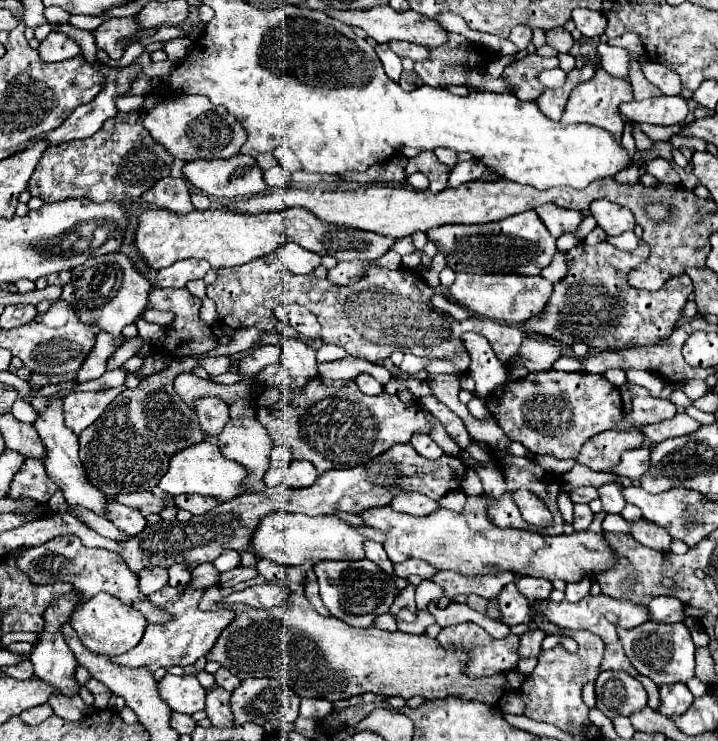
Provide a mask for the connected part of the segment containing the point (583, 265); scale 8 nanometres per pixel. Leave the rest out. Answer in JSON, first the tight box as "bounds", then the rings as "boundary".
{"bounds":[522,240,692,350],"boundary":[[[640,240],[640,246],[632,252],[618,250],[616,246],[602,242],[590,248],[588,244],[578,244],[572,250],[568,250],[568,276],[554,286],[554,292],[550,296],[550,302],[542,310],[540,316],[528,320],[522,324],[522,328],[530,334],[540,334],[546,338],[554,338],[558,344],[572,346],[576,342],[584,342],[592,348],[602,348],[602,350],[618,350],[618,348],[634,348],[634,346],[652,346],[660,344],[670,336],[670,332],[676,328],[676,322],[680,320],[680,312],[684,304],[688,302],[688,294],[692,292],[692,280],[688,274],[680,274],[670,278],[660,290],[656,292],[646,292],[646,290],[636,290],[628,284],[628,272],[636,268],[640,262],[648,260],[650,246]]]}

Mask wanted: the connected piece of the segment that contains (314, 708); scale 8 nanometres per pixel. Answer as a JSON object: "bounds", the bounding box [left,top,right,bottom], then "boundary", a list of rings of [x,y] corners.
{"bounds":[300,698,334,720],"boundary":[[[302,698],[300,700],[300,716],[302,718],[322,720],[330,712],[334,712],[334,710],[332,710],[332,704],[328,700],[320,700],[320,698]]]}

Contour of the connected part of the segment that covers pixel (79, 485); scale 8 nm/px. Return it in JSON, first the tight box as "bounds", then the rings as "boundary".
{"bounds":[34,398,106,518],"boundary":[[[52,398],[46,406],[44,412],[38,412],[38,418],[34,420],[34,428],[46,448],[46,458],[44,458],[44,468],[48,472],[48,476],[58,484],[58,488],[64,492],[66,504],[68,504],[68,514],[72,514],[74,506],[82,506],[92,510],[96,516],[106,518],[106,496],[102,492],[98,492],[98,488],[94,488],[90,484],[90,480],[86,478],[84,466],[78,458],[78,436],[74,432],[70,432],[64,424],[64,416],[62,416],[62,400],[60,398]]]}

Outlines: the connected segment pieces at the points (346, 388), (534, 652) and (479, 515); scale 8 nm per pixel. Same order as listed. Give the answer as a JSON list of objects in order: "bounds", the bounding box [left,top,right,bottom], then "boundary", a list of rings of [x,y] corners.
[{"bounds":[256,376,430,472],"boundary":[[[320,376],[308,380],[302,392],[282,386],[264,386],[256,396],[256,418],[276,446],[284,446],[286,442],[296,460],[312,462],[318,472],[362,466],[394,444],[408,444],[416,432],[430,434],[430,422],[418,404],[404,404],[398,396],[388,392],[368,396],[358,390],[354,380],[334,382]]]},{"bounds":[520,630,546,658],"boundary":[[[528,630],[526,634],[520,636],[520,656],[522,658],[530,658],[530,656],[538,656],[540,654],[540,644],[546,638],[546,632],[542,630]]]},{"bounds":[360,496,626,582],"boundary":[[[468,496],[464,512],[450,512],[440,508],[422,518],[408,514],[396,514],[392,508],[370,508],[360,514],[364,522],[372,528],[378,528],[386,534],[384,550],[388,558],[404,562],[408,558],[420,558],[430,562],[436,570],[454,570],[464,576],[486,574],[490,566],[496,566],[504,572],[518,572],[518,576],[540,576],[546,580],[564,580],[580,582],[582,578],[596,580],[602,572],[614,568],[614,564],[626,564],[622,556],[616,556],[606,544],[604,534],[594,534],[590,530],[560,534],[560,536],[542,536],[532,530],[518,528],[494,528],[486,520],[486,500],[482,496]]]}]

